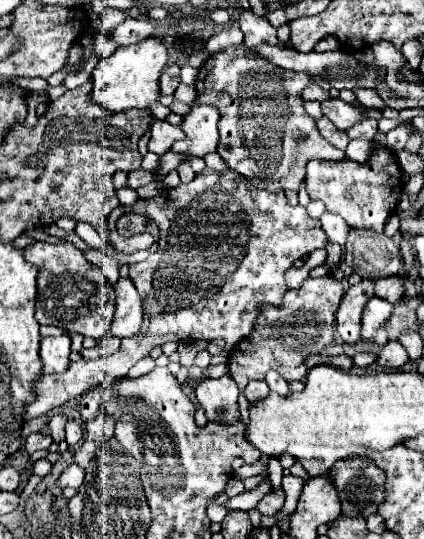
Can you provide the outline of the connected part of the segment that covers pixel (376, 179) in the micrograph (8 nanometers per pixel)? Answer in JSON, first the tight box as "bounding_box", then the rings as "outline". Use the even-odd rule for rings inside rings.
{"bounding_box":[306,147,402,233],"outline":[[[374,147],[366,163],[356,161],[324,161],[312,159],[308,163],[306,187],[310,199],[320,199],[326,205],[326,211],[338,213],[350,227],[372,229],[382,233],[384,223],[396,211],[402,193],[402,169],[396,161],[396,155],[388,147]]]}

